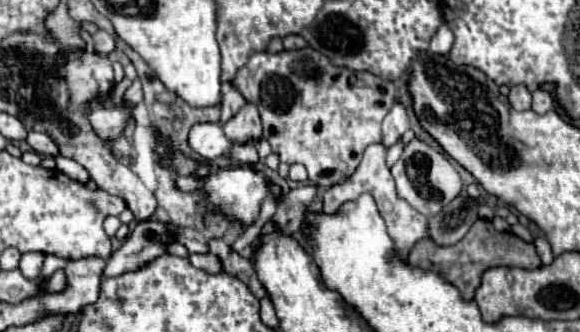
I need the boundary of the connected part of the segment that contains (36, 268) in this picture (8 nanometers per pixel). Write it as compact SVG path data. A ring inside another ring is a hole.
M28 252L28 254L22 254L22 260L20 260L20 272L28 278L28 280L36 280L40 278L42 274L42 264L44 264L44 254L38 254L38 252Z

